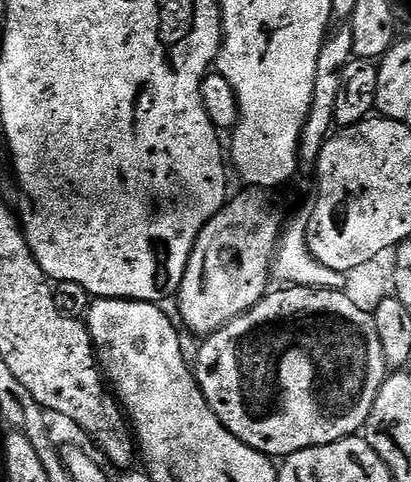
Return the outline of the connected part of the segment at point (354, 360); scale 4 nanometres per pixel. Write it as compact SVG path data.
M290 285L278 288L282 289L276 290L277 288L275 288L273 291L267 292L262 301L256 303L256 307L252 307L244 315L232 319L224 327L209 334L203 340L206 342L198 349L198 358L195 361L193 358L192 372L198 378L198 386L202 388L202 394L208 407L220 419L222 426L228 431L232 431L232 435L236 435L236 439L240 439L240 443L260 451L271 459L279 459L278 457L288 459L294 453L304 451L308 447L336 443L340 439L355 436L359 431L365 430L366 420L372 411L372 403L376 403L376 395L386 382L388 366L384 359L384 351L380 347L380 335L376 331L373 316L360 311L360 307L356 307L356 303L352 303L352 299L348 299L346 292L340 289L310 289L307 285Z

